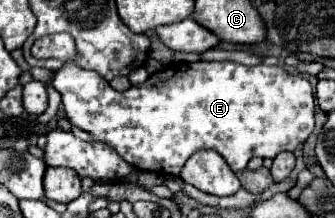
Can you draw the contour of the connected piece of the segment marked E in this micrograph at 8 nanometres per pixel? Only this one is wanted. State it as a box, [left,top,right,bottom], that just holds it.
[32,33,314,177]

